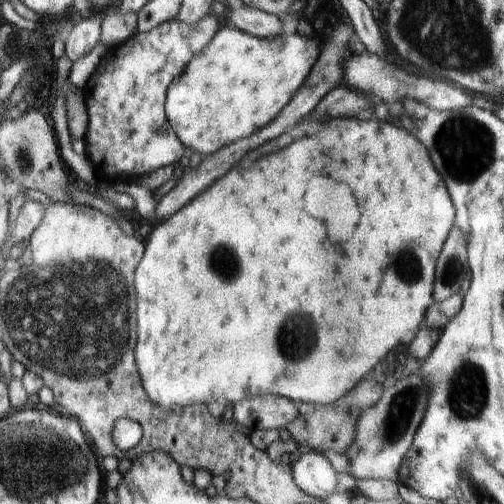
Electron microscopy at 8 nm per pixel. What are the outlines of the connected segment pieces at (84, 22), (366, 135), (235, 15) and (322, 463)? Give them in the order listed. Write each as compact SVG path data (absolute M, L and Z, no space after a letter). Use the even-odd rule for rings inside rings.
M91 12L80 16L78 24L72 28L70 36L65 41L65 56L70 61L85 57L96 44L99 44L102 35L101 20L100 16L95 16Z
M338 118L338 120L334 120L334 124L332 124L332 120L328 120L328 122L308 122L308 124L314 124L314 128L294 128L294 132L286 132L286 134L282 134L282 136L278 136L278 138L274 138L274 140L268 140L268 142L266 142L266 144L262 144L262 146L260 146L260 148L256 148L256 150L252 150L252 152L248 152L248 154L246 154L246 166L244 166L244 162L240 162L240 164L236 164L236 166L234 166L234 168L232 168L232 170L230 170L230 172L228 172L228 174L226 174L226 176L224 176L224 178L220 178L220 180L216 180L216 182L214 182L214 184L212 184L212 186L210 186L210 188L208 188L208 190L204 190L204 192L202 192L202 193L201 193L201 194L198 194L198 195L197 195L197 196L196 196L196 197L195 197L195 198L194 198L194 199L193 199L193 200L192 200L192 201L191 201L191 202L188 202L188 203L187 203L187 204L186 204L186 205L185 205L185 206L184 206L184 207L183 207L183 208L182 208L182 209L181 209L181 210L180 210L180 211L179 211L179 212L178 212L178 213L175 213L175 214L174 214L174 215L173 215L173 216L170 216L170 217L169 217L169 218L168 218L168 219L165 219L165 220L164 220L164 221L161 221L161 222L160 222L160 224L158 224L158 226L156 226L156 228L154 228L154 230L152 230L152 233L151 233L151 234L150 234L150 236L148 236L148 237L147 237L147 239L144 239L144 244L145 244L145 255L144 255L144 258L146 258L146 260L142 260L142 262L140 262L140 264L138 264L138 267L137 267L137 268L136 268L136 274L134 274L134 284L136 284L136 314L138 314L138 320L136 320L136 322L138 322L138 346L136 346L136 365L137 365L137 368L138 368L138 371L139 371L139 376L140 376L140 379L141 379L141 382L142 382L142 385L143 385L143 386L144 386L144 388L145 388L145 392L146 392L146 393L148 393L148 394L149 394L149 398L150 398L150 399L151 399L151 400L152 400L152 401L153 401L153 404L156 404L156 405L157 405L157 406L158 406L158 407L159 407L159 408L160 408L160 409L165 409L165 410L168 410L168 411L170 411L170 410L171 410L171 409L173 409L173 408L174 408L174 407L184 407L184 408L186 408L186 407L188 407L188 408L189 408L189 407L190 407L190 406L192 406L192 405L194 405L194 404L195 404L195 403L199 403L199 404L208 404L208 403L210 403L210 402L211 402L211 401L216 401L216 400L218 400L218 398L226 398L226 401L228 401L228 404L229 404L229 405L230 405L230 406L231 406L231 405L233 405L233 404L236 404L236 403L239 403L239 402L241 402L241 401L242 401L242 400L245 400L245 399L246 399L246 398L256 398L256 396L261 396L261 395L281 395L281 396L282 396L282 397L285 397L285 398L288 398L288 399L291 399L291 400L292 400L292 401L294 401L294 402L297 402L297 404L300 404L300 403L303 403L303 402L314 402L314 404L329 404L329 403L336 403L336 402L337 402L337 401L338 401L338 400L339 400L339 399L341 399L341 397L342 397L342 396L345 396L345 395L346 395L346 394L348 394L348 393L350 393L350 392L351 392L351 391L352 391L352 388L354 388L354 386L356 386L356 382L358 382L358 380L360 380L360 378L362 378L362 376L364 376L364 374L366 374L366 372L368 372L368 370L372 370L372 368L374 368L374 366L376 366L376 364L378 364L378 362L380 362L380 358L384 358L384 356L386 356L386 352L388 352L388 350L390 350L390 348L396 348L396 346L402 346L402 347L408 347L408 346L409 346L409 345L410 345L410 342L413 342L413 340L414 340L414 338L415 338L415 337L416 337L416 336L417 336L417 335L416 335L416 332L419 332L419 331L420 331L420 330L421 330L421 329L420 329L420 324L422 324L422 322L424 322L424 312L426 312L426 310L427 310L427 309L428 309L428 306L430 306L430 304L432 304L432 298L430 298L430 296L432 296L432 282L434 282L434 266L436 266L436 258L438 258L438 254L440 254L440 250L442 250L442 244L444 244L444 240L446 240L446 236L448 236L448 232L450 232L450 230L453 230L453 229L452 229L452 220L456 220L456 216L454 216L454 214L456 214L456 212L454 212L454 206L452 206L452 202L450 202L450 196L448 196L448 192L446 192L446 188L447 188L447 187L446 187L446 186L444 186L444 180L442 180L442 178L440 178L440 174L438 174L438 172L436 172L436 170L434 170L434 164L432 164L432 162L430 162L430 156L428 156L428 152L426 152L426 148L424 148L424 146L422 146L422 144L420 144L420 142L418 142L418 140L416 140L416 138L414 138L414 136L412 136L412 134L408 134L408 132L406 132L406 130L404 130L404 128L398 128L398 126L392 126L392 124L386 124L386 122L374 122L374 120L358 120L358 118ZM318 172L320 172L320 174L324 174L324 172L326 172L326 176L328 176L328 174L330 174L330 176L338 176L338 180L342 180L342 182L346 182L346 184L350 184L350 188L352 188L352 192L354 192L354 196L356 196L356 200L358 200L358 204L360 204L360 222L358 222L358 228L356 228L356 230L354 230L354 240L352 240L352 252L350 252L350 258L348 258L348 260L346 260L346 256L344 256L344 250L342 250L342 246L340 246L340 244L336 244L336 246L334 246L334 244L330 244L330 240L328 240L328 238L326 238L326 230L324 230L324 224L322 224L322 222L318 222L318 220L316 220L316 218L314 218L314 216L310 216L310 214L308 214L308 212L304 212L304 210L302 210L302 206L304 206L304 204L302 204L302 196L304 196L304 194L306 194L306 188L308 188L308 182L310 182L310 178L314 178L314 176L318 176ZM302 240L304 240L304 250L308 250L308 248L310 248L310 250L308 250L308 254L306 254L306 258L304 258L304 260L306 260L306 264L304 264L304 266L286 266L286 254L290 254L290 252L292 252L292 250L294 250L294 252L296 252L296 248L294 248L294 246L298 246L298 244L300 244L300 242L302 242ZM350 268L354 268L354 276L348 276L348 274L350 274L350 272L348 272L348 270L350 270ZM310 272L312 272L312 274L314 274L314 280L310 280L310 282L308 282L308 284L306 284L306 278L308 278L308 274L310 274ZM182 336L188 336L188 338L198 338L198 336L202 336L202 346L204 346L204 354L212 354L212 352L214 352L214 354L216 354L216 356L220 356L220 358L218 358L218 360L216 360L216 358L214 358L214 360L204 360L204 358L202 358L202 354L196 354L196 352L192 352L192 350L190 350L190 346L188 346L188 342L182 342L182 348L180 348L180 350L178 350L178 348L176 348L176 346L178 346L178 340L182 340Z
M247 5L238 8L227 8L230 23L234 24L237 30L244 33L254 34L260 38L270 38L282 30L282 24L274 14L263 12L258 8Z
M302 453L294 459L293 480L309 496L322 501L336 491L338 478L330 462L320 454Z

